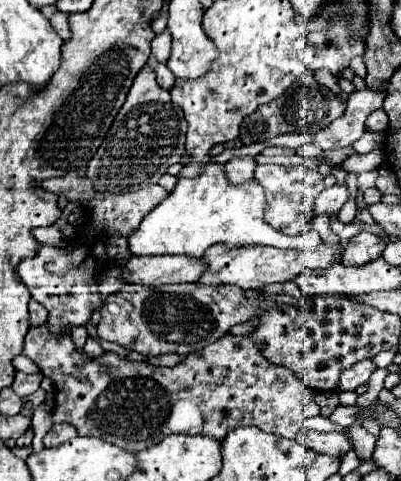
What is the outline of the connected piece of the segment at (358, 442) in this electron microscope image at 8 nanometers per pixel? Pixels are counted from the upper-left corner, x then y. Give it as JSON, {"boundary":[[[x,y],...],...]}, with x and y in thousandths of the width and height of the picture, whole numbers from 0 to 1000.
{"boundary":[[[885,875],[885,884],[875,884],[875,909],[880,909],[880,921],[885,921],[885,942],[895,946],[900,958],[920,954],[930,933],[935,933],[935,917],[940,909],[915,900],[900,879]]]}

